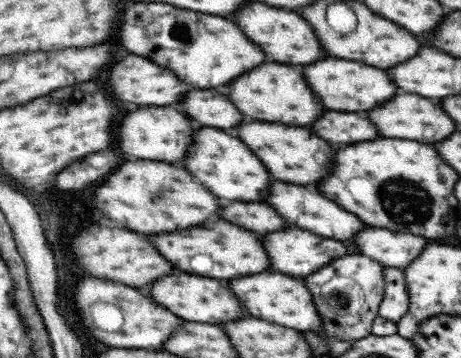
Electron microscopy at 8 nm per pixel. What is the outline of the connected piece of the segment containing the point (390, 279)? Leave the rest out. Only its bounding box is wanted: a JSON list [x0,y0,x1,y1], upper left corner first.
[378,267,409,324]

